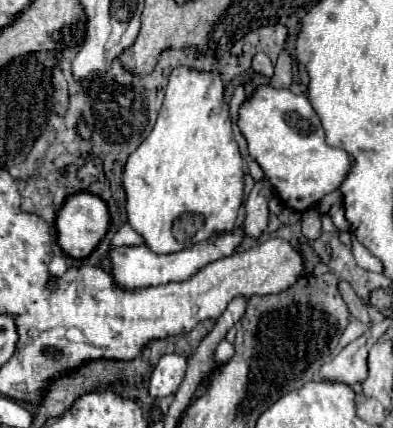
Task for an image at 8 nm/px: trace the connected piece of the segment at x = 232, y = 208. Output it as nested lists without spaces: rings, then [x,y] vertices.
[[[179,65],[171,71],[169,75],[169,85],[167,85],[167,91],[165,91],[165,99],[163,99],[163,105],[159,109],[159,115],[157,115],[157,123],[153,127],[153,131],[147,135],[147,139],[129,155],[127,163],[125,163],[125,169],[123,169],[123,187],[125,187],[125,193],[127,193],[127,217],[129,217],[129,223],[131,227],[143,235],[145,239],[145,245],[149,245],[153,251],[157,253],[175,253],[175,251],[183,251],[185,247],[191,247],[193,243],[199,243],[201,239],[207,239],[211,237],[213,233],[221,233],[221,231],[229,231],[235,227],[237,223],[237,215],[239,215],[239,207],[243,203],[243,177],[245,177],[245,171],[243,171],[243,157],[239,153],[239,145],[237,141],[233,139],[233,129],[231,129],[231,115],[229,115],[229,105],[225,103],[225,83],[223,83],[223,77],[221,73],[217,71],[199,71],[199,69],[193,69],[193,67],[187,67],[187,65]]]

